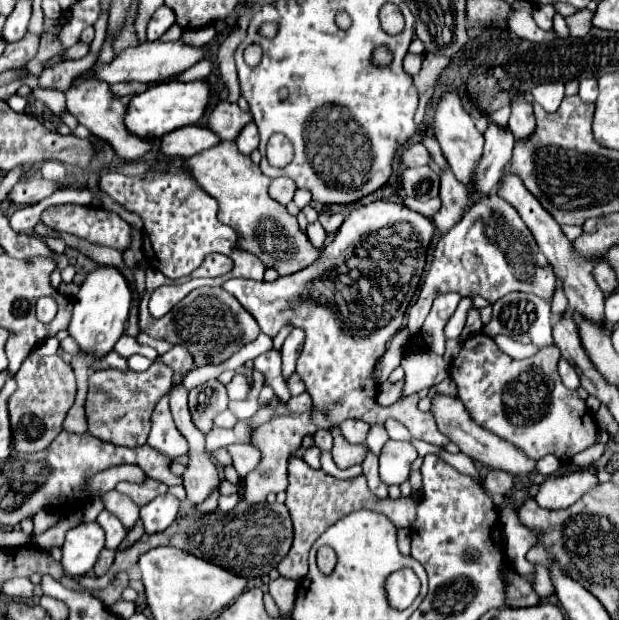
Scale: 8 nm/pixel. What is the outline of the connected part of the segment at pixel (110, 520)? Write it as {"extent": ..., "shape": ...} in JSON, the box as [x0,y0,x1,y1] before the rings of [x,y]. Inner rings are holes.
{"extent":[97,511,127,549],"shape":[[[101,511],[99,517],[97,517],[97,523],[103,527],[103,531],[105,531],[105,535],[107,535],[105,547],[107,547],[107,549],[117,549],[119,543],[121,543],[121,541],[125,539],[125,535],[127,535],[123,523],[121,523],[115,515],[111,515],[109,511]]]}

